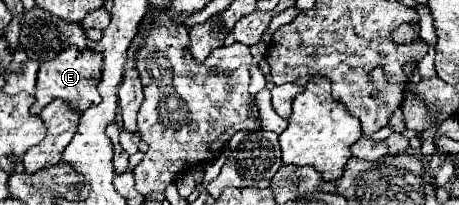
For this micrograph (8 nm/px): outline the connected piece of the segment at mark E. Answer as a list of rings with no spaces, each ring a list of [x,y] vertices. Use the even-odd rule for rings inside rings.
[[[75,46],[63,50],[55,60],[41,64],[39,74],[37,74],[37,92],[35,92],[35,102],[31,106],[33,116],[37,116],[45,104],[49,104],[51,100],[65,100],[67,106],[71,110],[83,112],[89,106],[101,102],[101,96],[97,92],[97,84],[101,78],[101,54],[85,48],[85,50],[77,50]]]

